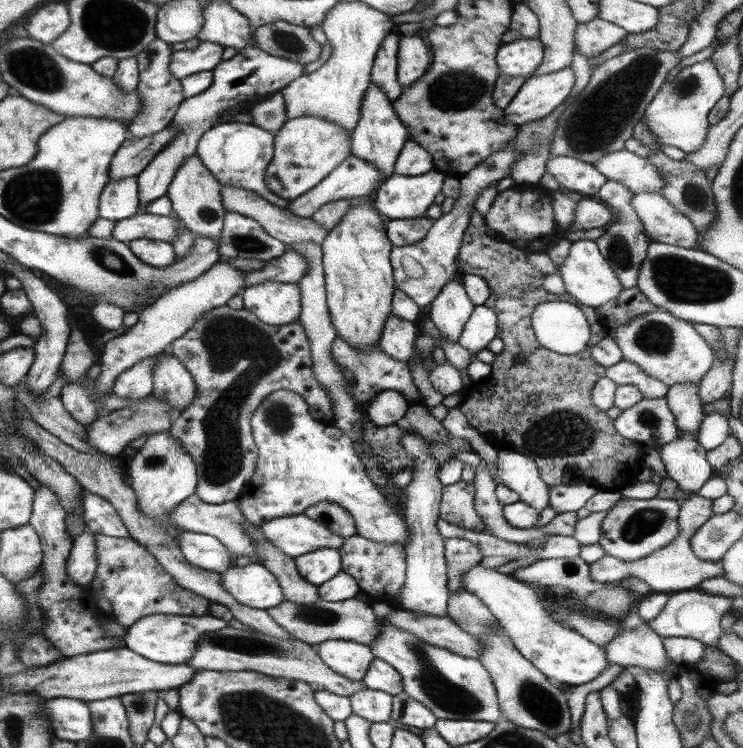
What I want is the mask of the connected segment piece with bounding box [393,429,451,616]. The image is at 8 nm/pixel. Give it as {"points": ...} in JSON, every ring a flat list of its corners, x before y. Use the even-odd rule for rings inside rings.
{"points":[[406,429,406,436,402,436,402,447,406,452,414,457,414,466,412,466,412,482,404,488,406,496,406,512,404,515,405,524,408,530,407,544,405,544,406,554,406,583,400,589,398,602,394,602,393,606,410,612,422,612,424,615,430,616,446,616,447,606,449,604,450,589,448,589,447,563,445,560,445,539,440,535,437,528,437,521,440,516,440,504,443,496,442,484,438,480,438,471,440,464,434,460,434,456,430,454,429,442,424,440,418,432]]}

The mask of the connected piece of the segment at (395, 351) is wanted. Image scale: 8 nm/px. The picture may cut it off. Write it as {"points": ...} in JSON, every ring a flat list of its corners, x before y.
{"points":[[391,314,384,323,378,347,394,359,406,363,410,357,414,357,414,342,418,336,418,328,414,326,414,322]]}

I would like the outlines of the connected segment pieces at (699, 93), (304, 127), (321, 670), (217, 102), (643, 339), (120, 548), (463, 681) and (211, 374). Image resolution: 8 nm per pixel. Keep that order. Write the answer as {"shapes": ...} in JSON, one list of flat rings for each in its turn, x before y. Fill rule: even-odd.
{"shapes":[[[708,59,684,68,673,82,665,81,662,84,641,118,660,144,674,146,687,154,701,148,710,129,708,115,727,92,719,73]],[[304,115,287,120,274,133,274,157,266,171,266,186,287,201,302,196,351,156,351,138,346,129,322,117]],[[228,626,216,632,202,634,196,644,198,644,196,652,187,664,195,671,254,671,270,677,306,682,309,685,318,684,324,690,336,693,338,696,352,696,365,686,360,680,354,682,336,674,322,662,316,646,310,646,294,638,279,640,257,631,245,632]],[[257,47,244,48,238,51,232,59,219,63,212,70,213,82,210,88,202,92,202,95,185,99,176,111,174,118,176,138,172,138,136,177,140,206,148,206,148,203,167,195,168,186,176,170,181,168,188,158,197,155,198,141,206,131,217,124,224,111,248,100,258,103,281,92,286,86,294,83,294,80,303,76,304,68,302,64,271,56]],[[657,309,634,316,628,324,610,328,607,336,616,340,624,360,640,366,648,376,662,380,669,387,682,382,699,384,714,362,715,352,692,323,672,316,668,310]],[[98,534,95,540,98,569,88,588,92,596,102,595,110,601,112,615,124,629,152,614,206,615,206,608,213,602,178,585,146,547,134,538]],[[379,618,381,634,370,646,375,658,394,667,402,677,403,691,411,699,430,709,437,719,480,720,498,722,502,719,496,687,480,660,454,654,415,638,408,632]],[[224,305,216,310,204,312,184,336,177,338,170,345,169,351,179,358,186,370,194,377,198,391,194,400,174,420,168,432,180,442,184,452,192,456,198,475,195,494,205,504,223,504,235,500,250,485,258,458,258,447,252,434,250,419,270,393,279,390,298,393,304,397,314,419,324,424,332,424,334,421,332,402,324,392,324,388,320,386,320,382,314,378,310,340,300,320,284,325,264,324,252,312,234,310],[252,364,256,366,256,370,250,372,248,368]]]}

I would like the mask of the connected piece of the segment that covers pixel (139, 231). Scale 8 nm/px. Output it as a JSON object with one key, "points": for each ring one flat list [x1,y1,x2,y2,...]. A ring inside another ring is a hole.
{"points":[[138,212,130,218,116,222,112,238,124,243,140,238,170,243,174,240,176,232,178,232,178,221,173,215,158,216]]}

